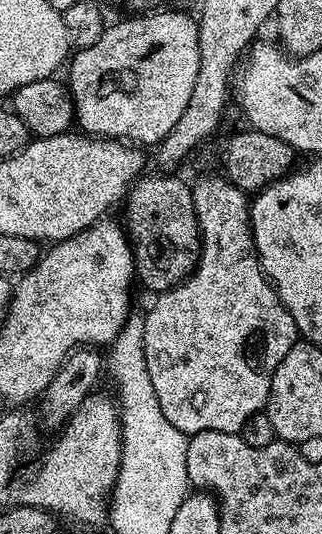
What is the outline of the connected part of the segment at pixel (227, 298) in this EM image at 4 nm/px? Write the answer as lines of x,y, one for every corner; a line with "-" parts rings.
224,175
201,177
197,182
195,180
192,182
191,188
193,190
195,211
201,228
201,254
192,273
181,284
175,286
174,289
169,289
166,293
160,294
154,300
157,302
150,307
149,313
144,314
143,351
147,355
147,372
151,375
151,384
155,387
155,396
159,399
159,407
163,407
163,415
167,415
168,421
171,422
171,427
175,427
187,435
192,435
199,431
240,434
244,424
252,416
262,412
266,403
269,402
271,379
275,375
275,367
279,367
279,363
283,363
283,355
287,355
287,351
291,351
291,347
297,344
299,334
295,319
291,319
287,307
283,307
277,290
273,288
273,282
261,270
261,261
257,257
257,248
253,242
253,229
249,225
251,201
245,190
235,187
230,183
229,178

